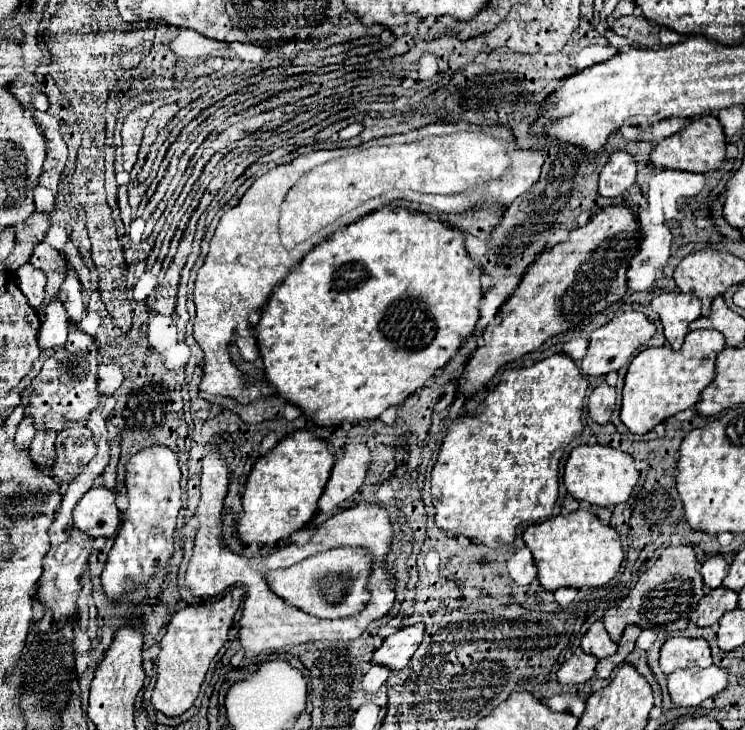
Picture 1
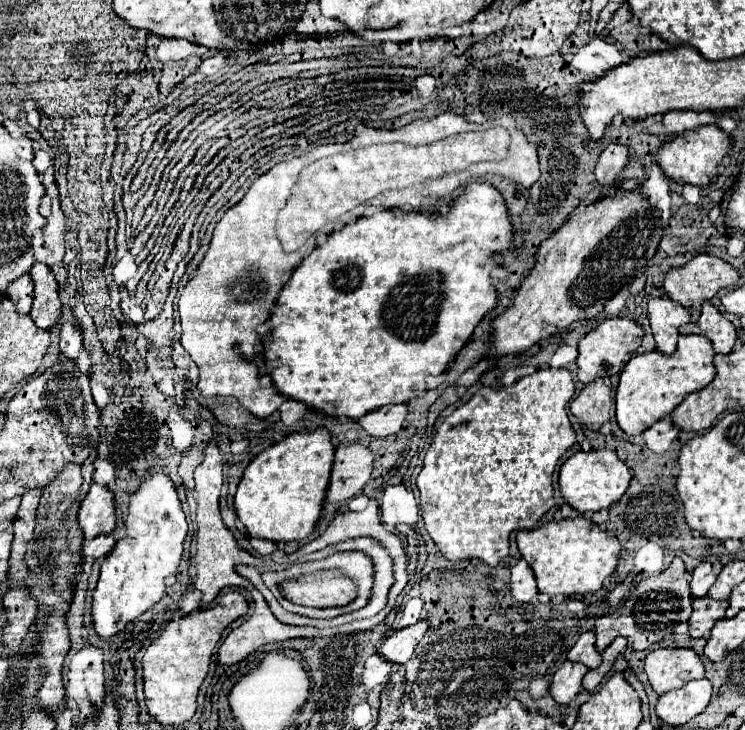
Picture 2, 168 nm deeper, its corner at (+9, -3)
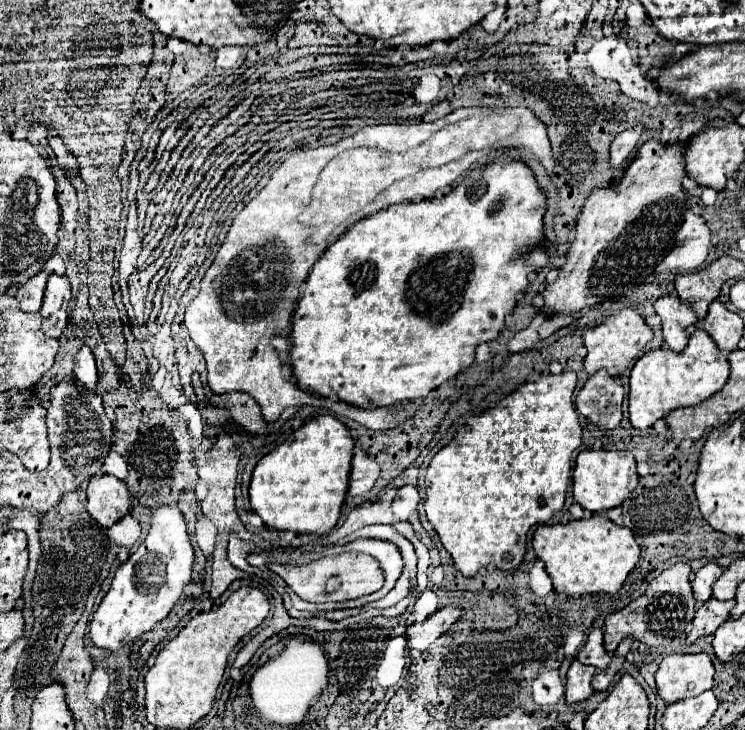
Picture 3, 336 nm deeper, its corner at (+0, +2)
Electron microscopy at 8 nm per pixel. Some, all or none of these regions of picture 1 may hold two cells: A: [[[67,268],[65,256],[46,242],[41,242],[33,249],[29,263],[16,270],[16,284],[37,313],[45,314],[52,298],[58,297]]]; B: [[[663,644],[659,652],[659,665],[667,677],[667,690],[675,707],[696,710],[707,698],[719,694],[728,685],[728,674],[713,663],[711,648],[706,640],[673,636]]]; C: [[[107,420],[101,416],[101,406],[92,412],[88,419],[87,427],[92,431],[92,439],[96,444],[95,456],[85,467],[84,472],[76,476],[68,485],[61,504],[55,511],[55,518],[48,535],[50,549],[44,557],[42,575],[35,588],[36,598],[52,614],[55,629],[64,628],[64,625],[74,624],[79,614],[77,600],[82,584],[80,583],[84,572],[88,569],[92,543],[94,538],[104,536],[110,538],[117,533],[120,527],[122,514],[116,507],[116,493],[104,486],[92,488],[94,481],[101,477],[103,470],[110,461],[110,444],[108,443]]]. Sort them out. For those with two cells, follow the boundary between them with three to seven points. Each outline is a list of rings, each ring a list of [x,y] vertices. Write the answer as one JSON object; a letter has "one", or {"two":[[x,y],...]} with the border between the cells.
{"A":{"two":[[29,262],[32,266],[38,268],[46,279],[44,299],[37,311]]},"B":{"two":[[713,663],[706,667],[679,668],[666,676]]},"C":{"two":[[92,488],[73,507],[72,523],[93,538]]}}

